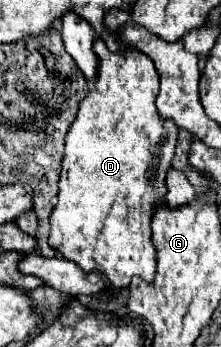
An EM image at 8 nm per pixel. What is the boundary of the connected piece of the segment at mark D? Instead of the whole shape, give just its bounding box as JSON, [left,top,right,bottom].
[49,39,177,293]

